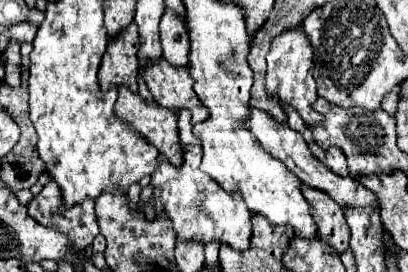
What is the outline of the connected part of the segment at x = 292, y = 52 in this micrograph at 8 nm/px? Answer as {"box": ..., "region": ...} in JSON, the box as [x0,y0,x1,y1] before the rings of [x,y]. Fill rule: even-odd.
{"box":[266,26,322,124],"region":[[[302,26],[288,28],[280,36],[274,38],[274,44],[266,56],[268,60],[268,74],[266,74],[266,88],[270,96],[278,96],[282,102],[294,106],[302,120],[306,124],[322,122],[322,116],[312,110],[312,102],[318,98],[316,94],[316,80],[312,76],[314,72],[314,60],[312,60],[312,44],[308,36],[302,32]]]}

